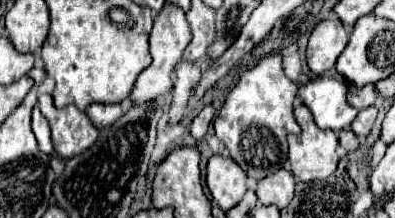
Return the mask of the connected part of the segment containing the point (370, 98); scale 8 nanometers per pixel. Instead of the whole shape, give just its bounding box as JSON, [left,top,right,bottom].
[349,84,379,110]

